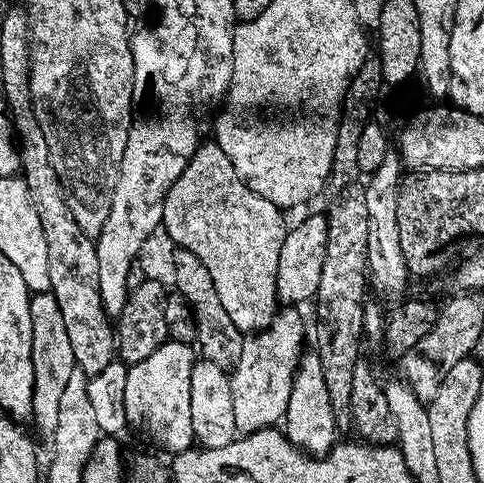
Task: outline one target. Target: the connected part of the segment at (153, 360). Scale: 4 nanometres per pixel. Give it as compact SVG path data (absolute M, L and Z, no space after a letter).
M164 341L157 351L153 351L141 363L130 366L125 379L125 415L128 426L144 433L155 445L168 449L171 455L184 453L192 448L195 436L191 422L191 404L189 403L189 383L197 353L192 346Z

